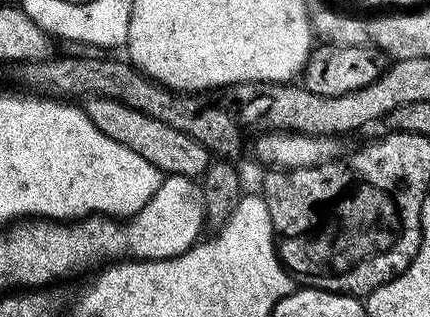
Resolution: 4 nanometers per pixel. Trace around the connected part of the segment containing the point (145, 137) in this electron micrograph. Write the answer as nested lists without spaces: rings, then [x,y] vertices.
[[[90,98],[84,103],[83,109],[91,124],[95,124],[103,136],[111,136],[111,140],[115,140],[115,144],[123,144],[123,148],[131,148],[131,152],[143,156],[143,160],[161,171],[162,175],[178,174],[196,179],[209,167],[210,151],[191,136],[171,128],[171,124],[163,124],[163,120],[143,116],[143,112],[135,112],[114,98]]]

